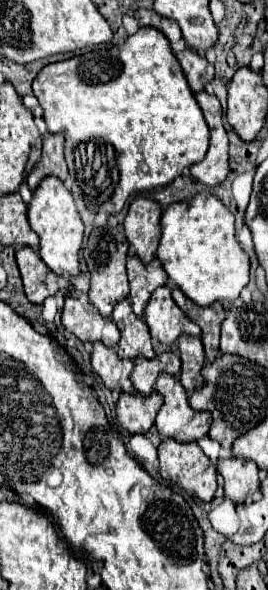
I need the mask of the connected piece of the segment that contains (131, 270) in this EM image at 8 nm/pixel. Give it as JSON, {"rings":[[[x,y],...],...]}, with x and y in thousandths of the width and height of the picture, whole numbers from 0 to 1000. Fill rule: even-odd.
{"rings":[[[489,434],[474,441],[474,464],[481,464],[481,481],[489,481],[481,512],[496,519],[496,529],[526,539],[541,532],[563,498],[593,485],[623,481],[631,471],[593,441],[571,441],[563,447],[541,451],[541,447],[526,447],[526,441],[511,434]]]}

